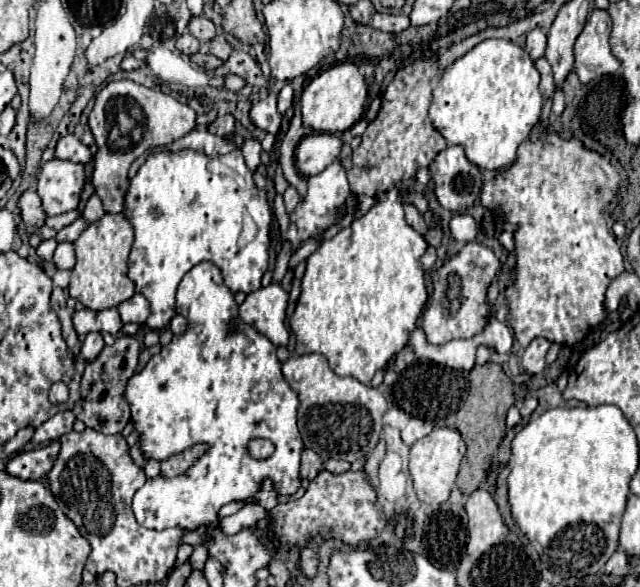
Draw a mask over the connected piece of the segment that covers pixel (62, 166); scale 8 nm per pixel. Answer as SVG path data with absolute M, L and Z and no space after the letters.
M59 158L49 160L39 170L37 176L37 192L43 200L45 214L55 216L75 210L79 204L83 182L85 182L83 164L75 164Z

